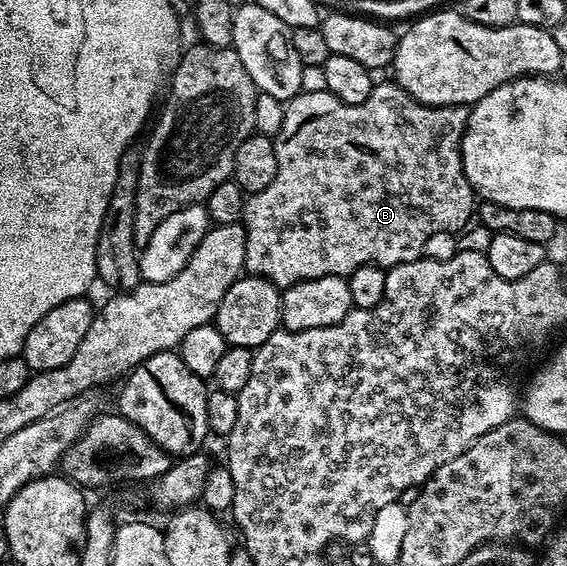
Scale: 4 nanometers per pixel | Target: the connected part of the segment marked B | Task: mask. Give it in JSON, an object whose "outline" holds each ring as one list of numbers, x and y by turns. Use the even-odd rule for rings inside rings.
{"outline":[[389,82,389,84,377,83,372,89,370,98,366,98,366,102,362,102,361,104,347,104,346,102,342,102,338,98,334,98,334,94,330,94,327,90,323,92,301,92,299,96,295,96,294,99,287,101,284,117,282,118,282,130,278,130,278,134,274,137,276,142,276,153,278,154,278,174,274,174,274,182,270,182,270,186,266,186,266,190,251,193,244,202,244,218,242,221,244,229,246,230,246,258,244,259,244,272,266,278,281,290,289,288,290,285,297,284,303,280,313,280,314,278,322,278,323,276,342,276,347,278,354,270,358,270,358,266,379,264,381,268,387,270,396,267,397,264,405,264,411,260,421,259,421,257,425,255,424,247,426,247,439,232,457,231,456,233,459,233,461,230,467,229,470,224,468,219,470,219,471,216,473,219,474,209,478,204,478,197,476,193,473,192,472,184,466,178,466,174,464,173,464,159,462,158,462,150,460,149,462,142,464,141,464,131,468,125,468,113,469,109,462,104,451,104,450,106,430,106,429,104,420,104,406,89,400,87,400,85,395,82]]}

